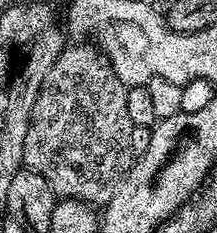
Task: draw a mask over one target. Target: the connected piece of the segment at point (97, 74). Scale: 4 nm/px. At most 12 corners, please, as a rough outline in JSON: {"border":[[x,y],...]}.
{"border":[[65,45],[24,167],[59,198],[113,200],[133,161],[128,89]]}

